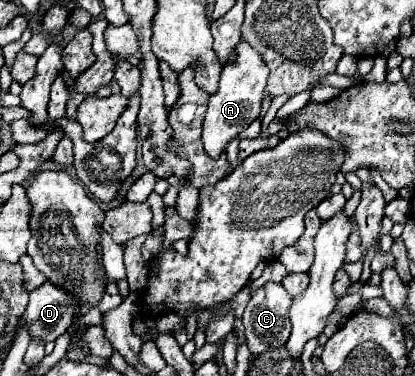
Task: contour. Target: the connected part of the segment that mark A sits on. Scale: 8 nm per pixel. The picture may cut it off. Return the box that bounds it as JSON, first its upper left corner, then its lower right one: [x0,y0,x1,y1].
[202,41,270,157]

